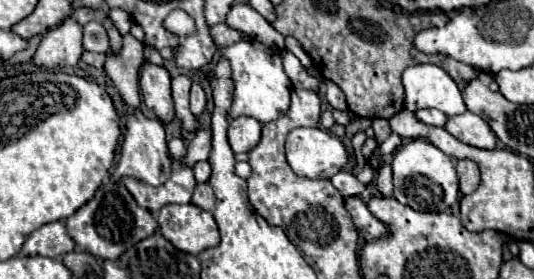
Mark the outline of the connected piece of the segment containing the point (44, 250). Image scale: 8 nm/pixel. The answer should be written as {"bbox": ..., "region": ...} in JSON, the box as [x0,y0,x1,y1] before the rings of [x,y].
{"bbox":[20,221,74,259],"region":[[[60,221],[42,225],[36,229],[24,243],[20,257],[32,257],[32,255],[42,255],[50,259],[60,259],[60,255],[74,251],[74,241],[68,237],[64,225]]]}

